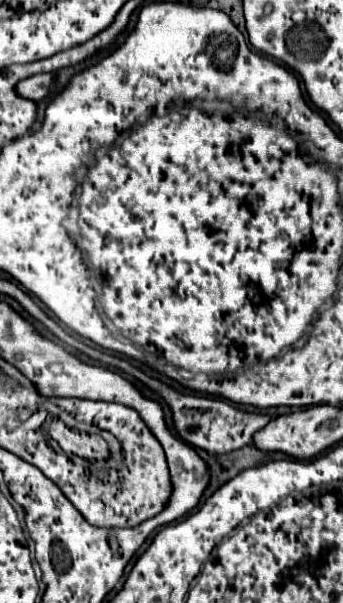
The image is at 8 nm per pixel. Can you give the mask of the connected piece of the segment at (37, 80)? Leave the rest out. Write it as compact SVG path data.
M46 73L44 75L32 75L32 77L24 79L24 81L18 81L16 93L20 97L30 99L30 101L40 101L42 97L48 95L48 87L50 87L52 79L54 79L52 73L48 73L48 75Z

